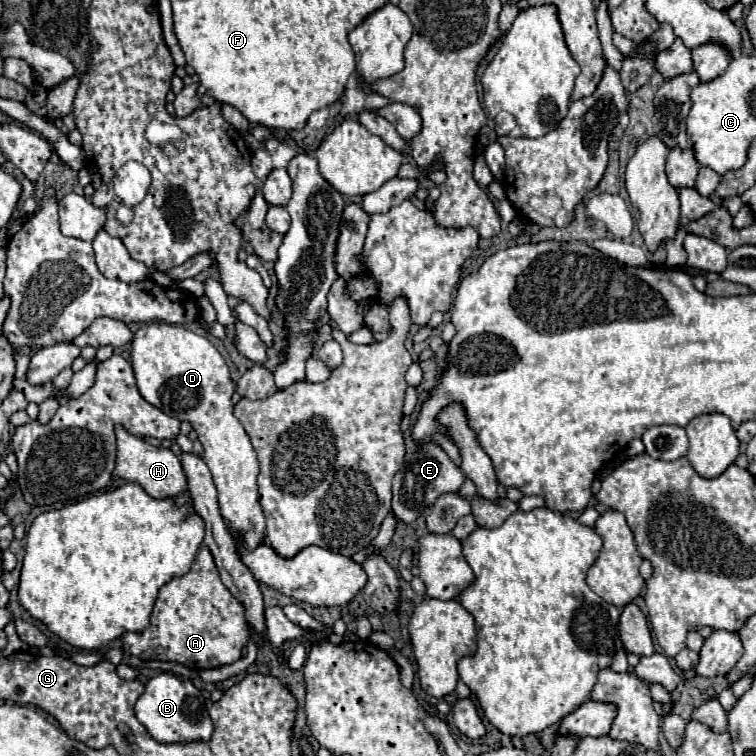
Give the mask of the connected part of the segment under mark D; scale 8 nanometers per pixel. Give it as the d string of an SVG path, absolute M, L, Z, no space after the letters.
M148 322L134 332L130 358L142 398L164 414L190 422L198 432L198 440L204 446L202 460L212 472L222 518L236 540L248 550L256 550L266 538L266 520L256 488L258 460L244 426L232 414L230 398L234 384L222 354L206 336L186 330L184 326Z

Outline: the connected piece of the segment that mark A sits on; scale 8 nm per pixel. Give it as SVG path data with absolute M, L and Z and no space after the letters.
M206 546L198 548L192 568L186 576L170 580L162 586L154 604L150 626L142 632L122 636L124 652L140 660L168 660L194 670L218 668L232 664L242 656L242 648L250 640L250 630L244 620L242 604L222 584Z

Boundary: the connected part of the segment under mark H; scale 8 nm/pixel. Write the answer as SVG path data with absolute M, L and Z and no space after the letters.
M116 426L116 468L114 476L140 484L152 498L170 498L178 496L186 490L186 476L182 472L180 460L174 456L172 450L162 446L150 446L146 440L126 432L124 426Z

